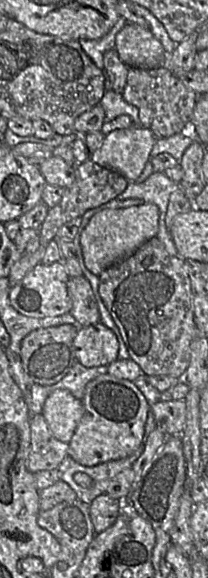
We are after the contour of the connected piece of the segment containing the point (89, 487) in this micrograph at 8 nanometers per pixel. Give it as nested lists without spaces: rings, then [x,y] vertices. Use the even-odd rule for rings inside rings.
[[[140,448],[133,454],[95,466],[84,466],[69,455],[58,466],[60,480],[67,483],[79,500],[90,503],[101,494],[106,494],[110,482],[123,470],[130,468],[139,458]]]

